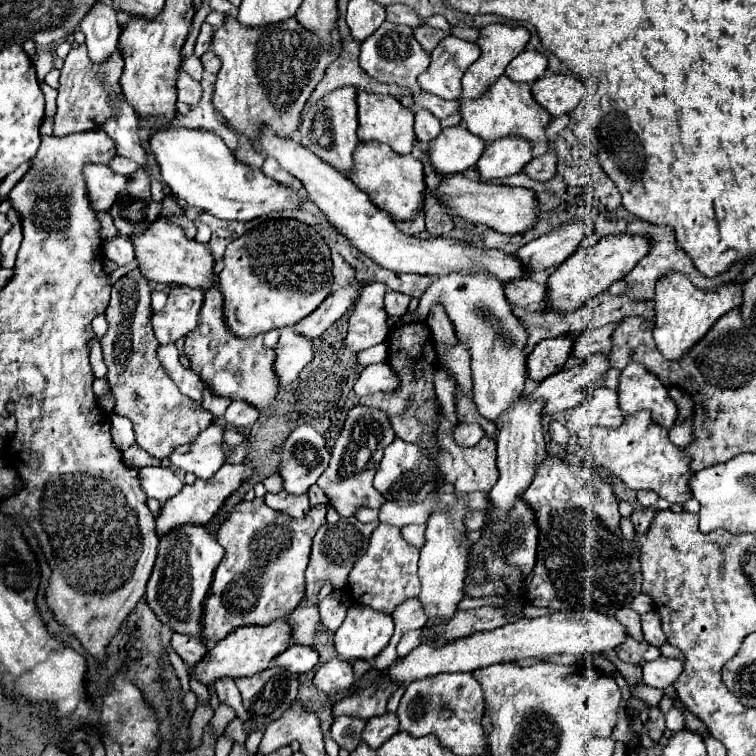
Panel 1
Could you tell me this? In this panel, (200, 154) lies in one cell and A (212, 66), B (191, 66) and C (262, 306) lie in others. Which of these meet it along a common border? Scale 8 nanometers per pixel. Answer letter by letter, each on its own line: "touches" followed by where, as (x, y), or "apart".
A: apart
B: apart
C: touches (266, 216)

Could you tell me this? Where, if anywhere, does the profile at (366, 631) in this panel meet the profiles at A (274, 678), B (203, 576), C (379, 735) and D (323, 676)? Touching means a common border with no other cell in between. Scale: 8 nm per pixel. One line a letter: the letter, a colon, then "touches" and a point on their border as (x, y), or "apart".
A: apart
B: apart
C: apart
D: touches (345, 659)

